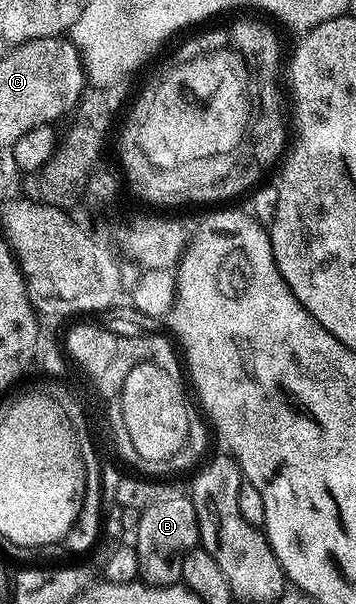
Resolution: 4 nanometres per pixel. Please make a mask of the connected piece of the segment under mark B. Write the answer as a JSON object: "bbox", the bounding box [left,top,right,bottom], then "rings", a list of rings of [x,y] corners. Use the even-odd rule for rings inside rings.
{"bbox":[133,490,199,588],"rings":[[[172,490],[161,493],[156,503],[145,506],[140,514],[140,525],[133,529],[133,547],[139,559],[139,574],[146,583],[157,588],[170,588],[183,579],[181,566],[185,554],[199,544],[199,523],[197,510],[191,501],[190,491]]]}

